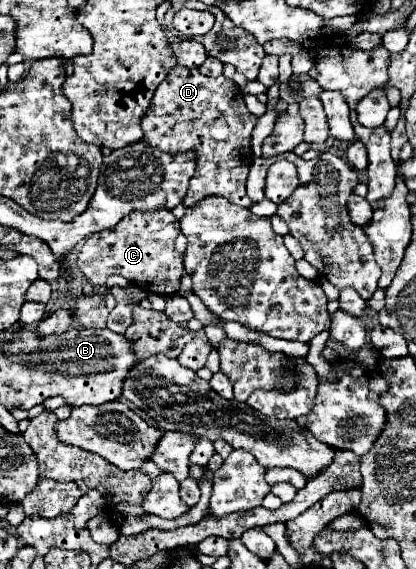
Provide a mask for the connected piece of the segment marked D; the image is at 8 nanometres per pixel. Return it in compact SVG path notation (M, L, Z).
M176 65L158 85L150 109L142 119L142 131L144 141L150 147L158 147L166 153L180 153L180 149L196 151L196 173L190 179L186 199L182 201L186 207L192 207L206 195L218 195L248 209L254 205L246 195L246 179L252 163L250 133L256 121L258 119L250 115L248 109L244 115L242 91L232 79L224 75L216 79L204 77L198 69Z

